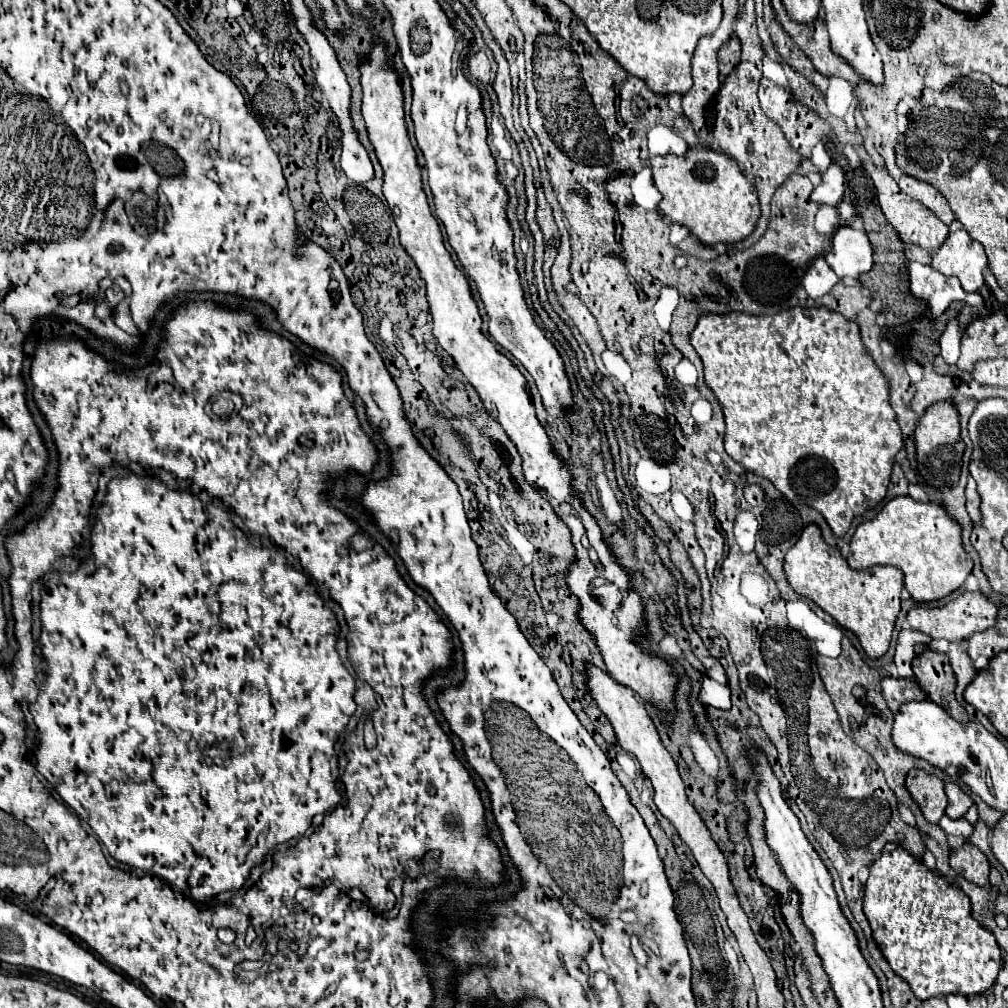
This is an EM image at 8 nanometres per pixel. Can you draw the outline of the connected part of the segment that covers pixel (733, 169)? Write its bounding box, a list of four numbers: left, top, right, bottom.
[652,148,760,246]

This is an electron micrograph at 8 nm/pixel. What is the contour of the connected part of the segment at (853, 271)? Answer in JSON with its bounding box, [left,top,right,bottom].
[826,226,874,278]

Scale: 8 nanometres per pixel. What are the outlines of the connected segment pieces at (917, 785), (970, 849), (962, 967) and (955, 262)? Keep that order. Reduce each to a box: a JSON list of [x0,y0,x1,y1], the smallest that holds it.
[[906,770,948,824],[950,842,990,886],[864,844,1002,1000],[930,230,984,292]]

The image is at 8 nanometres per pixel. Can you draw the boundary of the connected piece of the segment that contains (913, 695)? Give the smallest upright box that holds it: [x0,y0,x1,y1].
[882,678,926,714]

